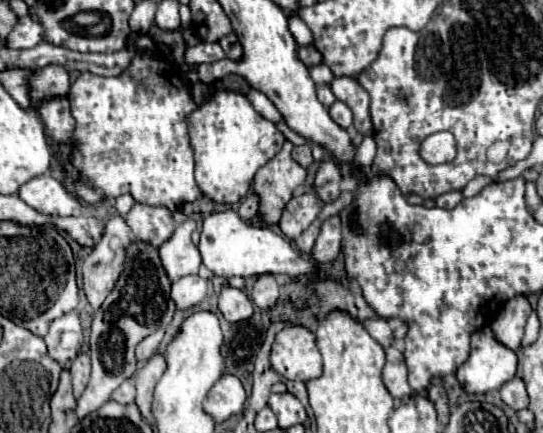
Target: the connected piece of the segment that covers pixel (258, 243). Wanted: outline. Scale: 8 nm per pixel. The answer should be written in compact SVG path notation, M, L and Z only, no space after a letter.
M234 210L214 212L204 220L198 250L204 266L212 270L212 274L224 278L232 276L252 278L260 274L286 274L290 278L296 278L296 276L310 276L314 272L310 262L300 258L294 252L292 244L280 232L274 232L264 224L252 226L244 222Z

